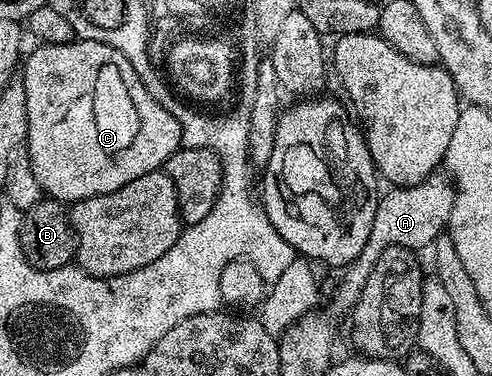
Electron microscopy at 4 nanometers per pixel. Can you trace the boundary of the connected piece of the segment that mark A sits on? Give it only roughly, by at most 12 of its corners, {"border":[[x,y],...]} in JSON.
{"border":[[443,171],[376,201],[362,254],[343,269],[336,312],[351,309],[382,250],[432,246],[456,186]]}

